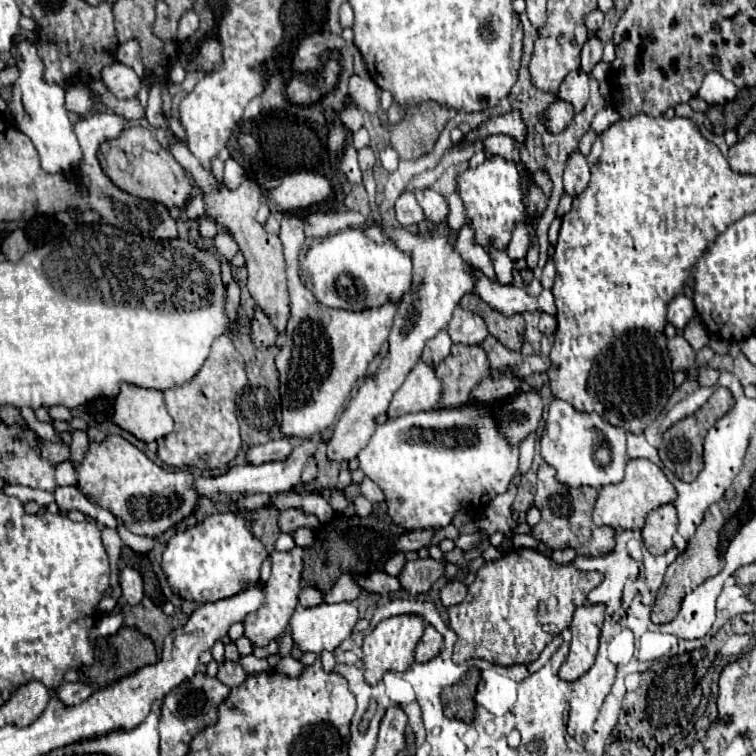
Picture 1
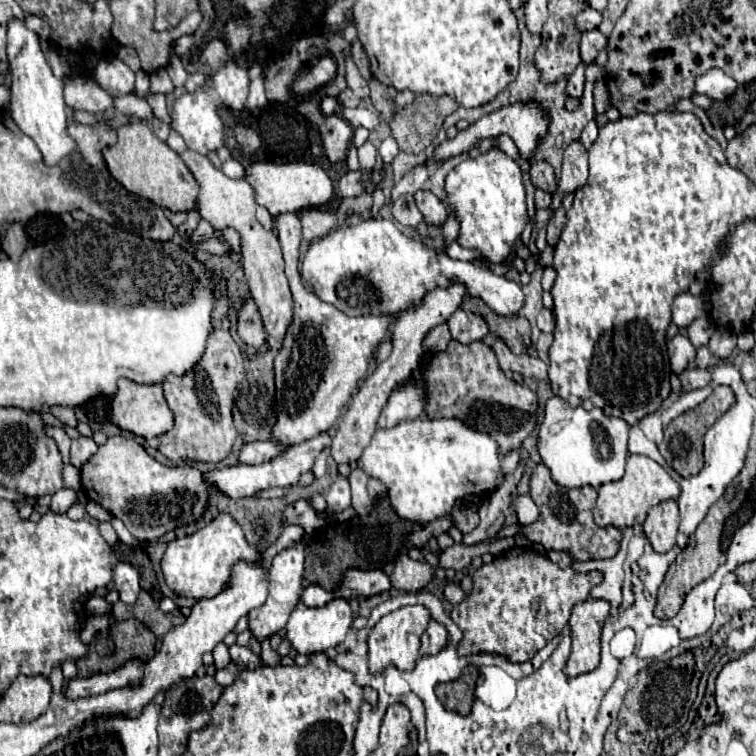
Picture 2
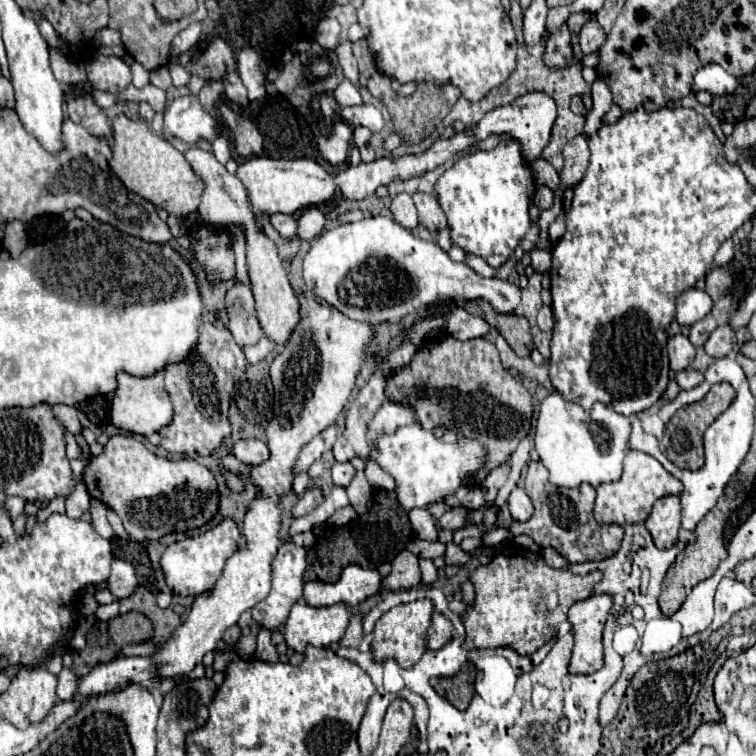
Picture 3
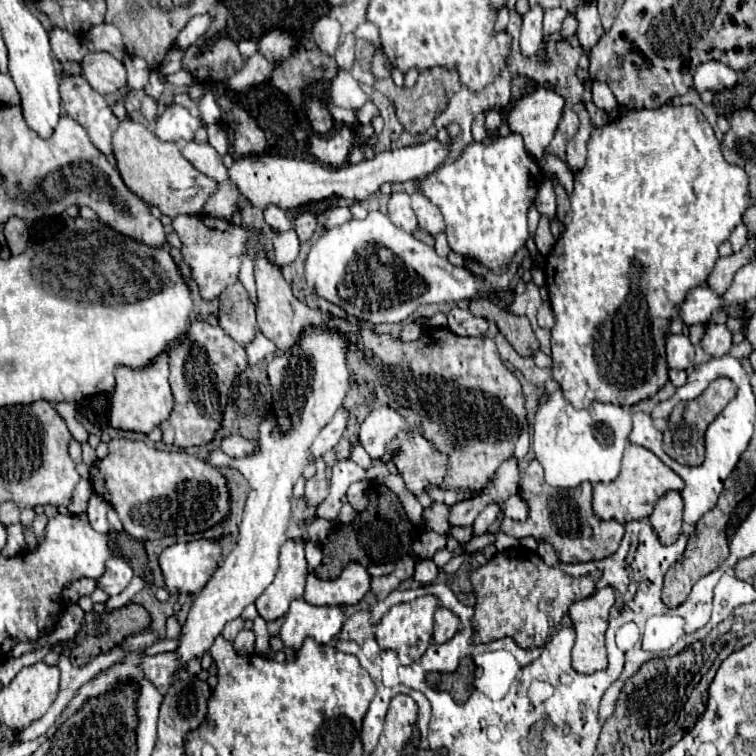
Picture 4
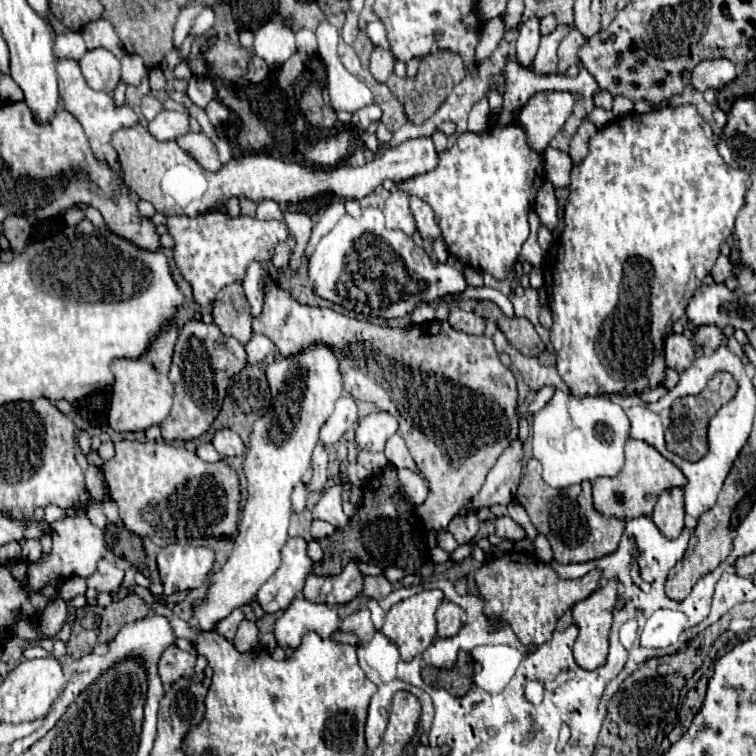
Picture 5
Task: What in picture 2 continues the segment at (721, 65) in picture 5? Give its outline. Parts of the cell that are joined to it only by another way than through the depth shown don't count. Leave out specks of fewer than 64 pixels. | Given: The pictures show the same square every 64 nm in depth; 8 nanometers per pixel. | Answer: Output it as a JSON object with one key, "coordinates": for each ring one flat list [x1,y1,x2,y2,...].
{"coordinates":[[710,68,706,74,696,78,696,92,706,94,712,100,726,100,728,96,734,94,736,86,738,84,720,68]]}

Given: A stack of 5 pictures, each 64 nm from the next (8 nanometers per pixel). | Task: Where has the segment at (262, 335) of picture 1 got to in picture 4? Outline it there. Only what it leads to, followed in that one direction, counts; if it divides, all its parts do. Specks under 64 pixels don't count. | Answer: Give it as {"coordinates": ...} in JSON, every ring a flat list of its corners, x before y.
{"coordinates":[[240,282,228,286,220,294,218,324,238,344,246,346,256,336,256,310]]}

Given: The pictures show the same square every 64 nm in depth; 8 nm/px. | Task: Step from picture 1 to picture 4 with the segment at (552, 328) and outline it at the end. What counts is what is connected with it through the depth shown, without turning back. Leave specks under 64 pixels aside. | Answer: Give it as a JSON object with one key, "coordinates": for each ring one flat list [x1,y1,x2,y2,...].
{"coordinates":[[544,302,544,304,540,306,540,310,538,310,538,324,540,324,540,328,546,328,546,330,550,330,550,328,554,326,552,308,550,308,548,302]]}

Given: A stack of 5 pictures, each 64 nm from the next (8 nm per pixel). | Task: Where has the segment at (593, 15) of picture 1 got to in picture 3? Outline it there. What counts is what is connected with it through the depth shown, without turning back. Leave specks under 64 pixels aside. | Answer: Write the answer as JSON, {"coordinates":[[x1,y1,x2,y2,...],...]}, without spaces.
{"coordinates":[[578,12,578,14,570,14,570,18,566,20,568,30,578,32,584,26,584,20,588,20,588,12]]}

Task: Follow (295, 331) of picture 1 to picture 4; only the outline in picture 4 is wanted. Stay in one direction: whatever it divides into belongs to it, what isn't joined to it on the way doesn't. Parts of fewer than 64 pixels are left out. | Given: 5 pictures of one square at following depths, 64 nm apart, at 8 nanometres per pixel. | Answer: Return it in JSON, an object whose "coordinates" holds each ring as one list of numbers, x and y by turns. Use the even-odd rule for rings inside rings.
{"coordinates":[[270,204,270,206,264,208,264,222,268,226,276,228,276,230,290,230,292,228,292,222,290,222,288,214,282,208,274,206,274,204],[324,326,304,332,296,346,278,354,268,364,274,410,258,426,258,450,244,458,230,458,220,450,212,450,208,454,206,462,212,466,238,468,250,484,250,496,244,508,236,546,212,574,188,612,180,646,176,650,184,662,208,652,224,624,240,616,248,604,256,602,260,592,264,592,264,588,274,580,274,574,278,572,278,552,288,540,286,528,290,520,292,488,304,468,312,462,310,446,314,438,334,416,336,408,340,408,346,398,346,390,350,390,346,368,348,342,350,340,346,336]]}

